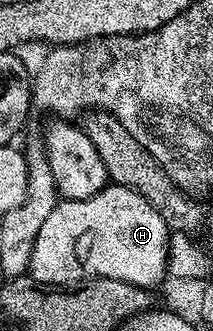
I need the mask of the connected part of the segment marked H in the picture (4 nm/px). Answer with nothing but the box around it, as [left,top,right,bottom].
[27,182,171,290]

